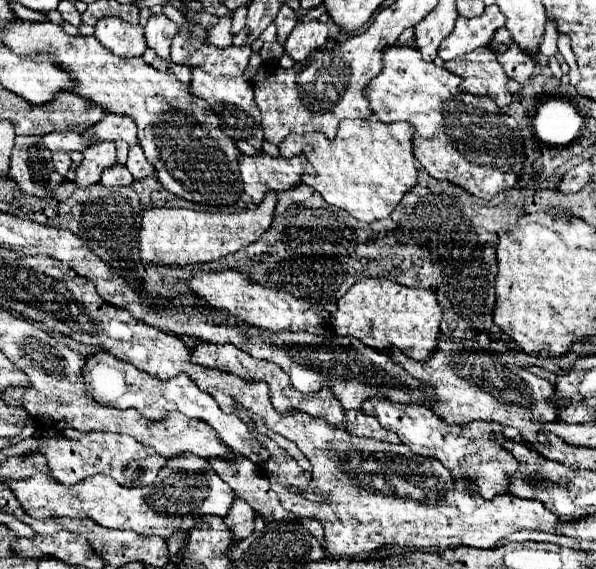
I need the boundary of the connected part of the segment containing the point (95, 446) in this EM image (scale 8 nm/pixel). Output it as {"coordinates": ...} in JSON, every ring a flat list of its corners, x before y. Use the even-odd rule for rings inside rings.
{"coordinates":[[47,430,41,432,41,446,37,448,45,458,54,479,64,485,75,485,84,478,95,476,99,472,115,478,121,486,147,486,153,484,157,478,157,472,167,464,167,460,157,454,153,448,147,448,143,444,137,444,137,440,129,436,119,436,119,434,105,434,105,432,77,432,77,430,67,430,59,432,55,436,47,436],[107,462,113,462,113,468,107,470]]}

